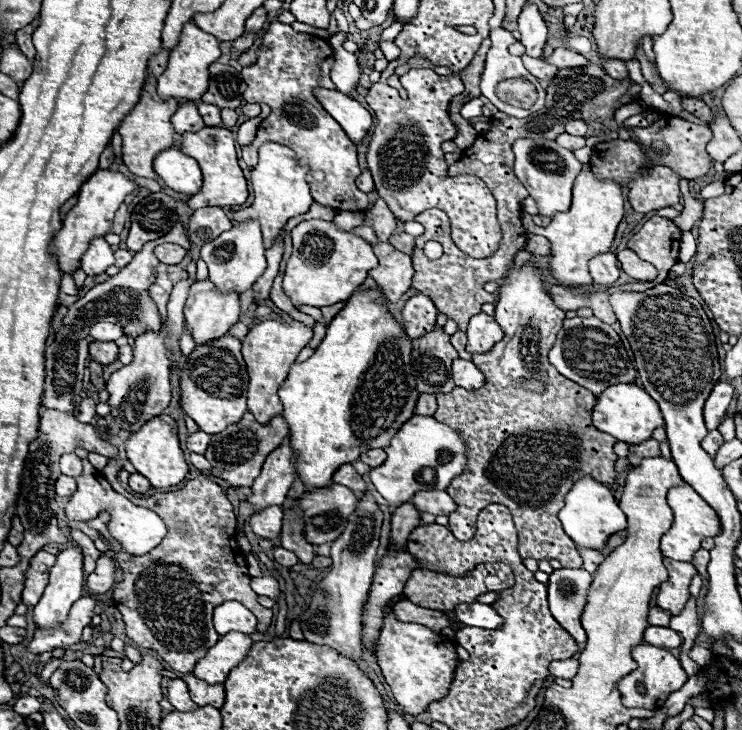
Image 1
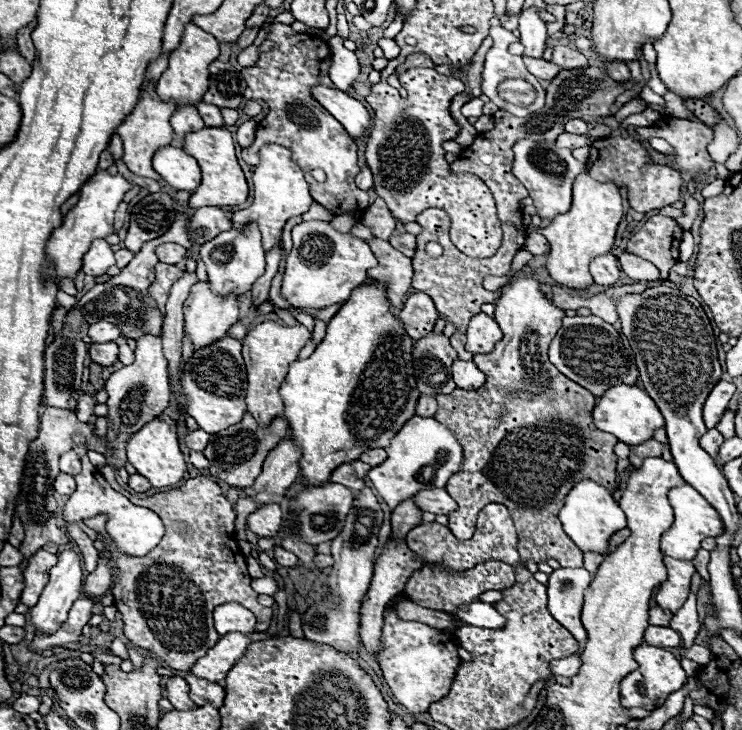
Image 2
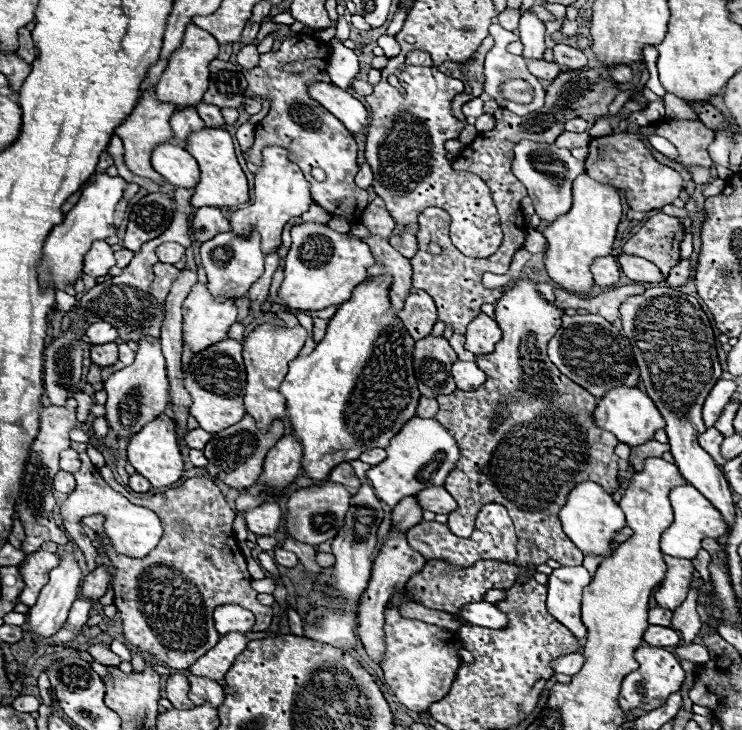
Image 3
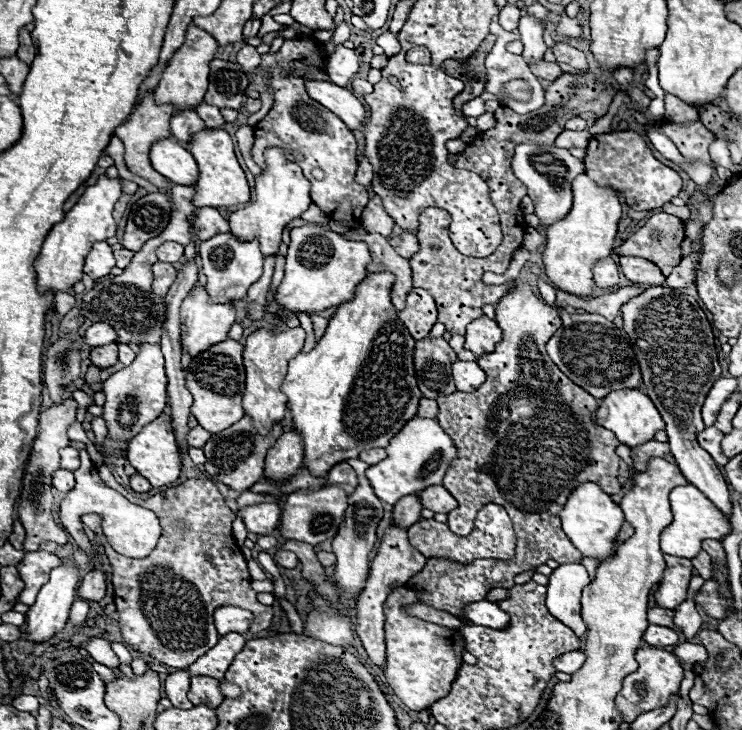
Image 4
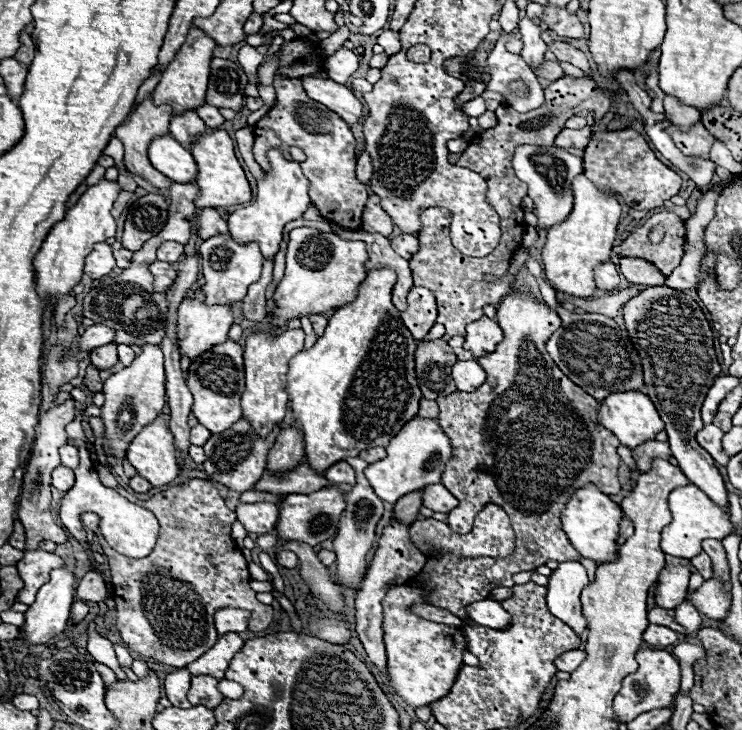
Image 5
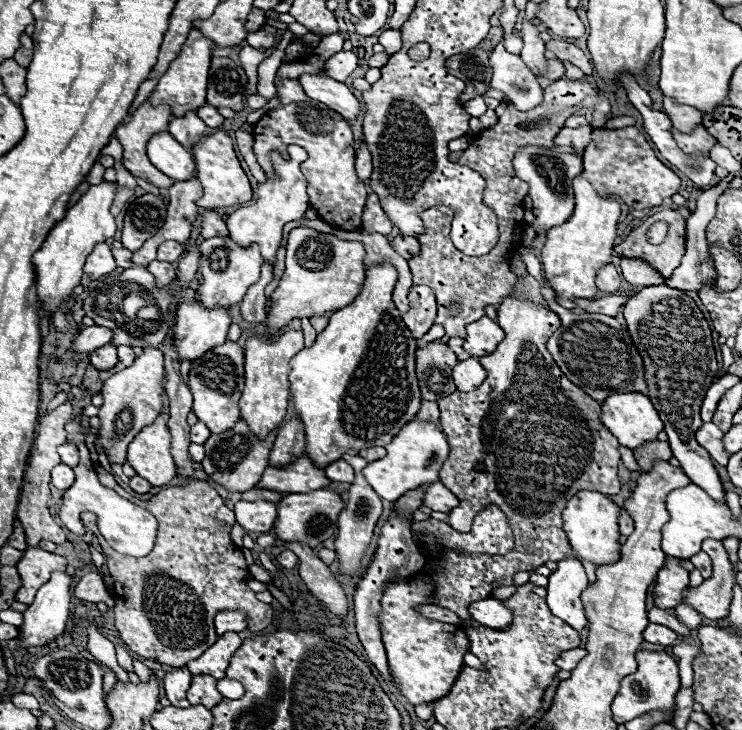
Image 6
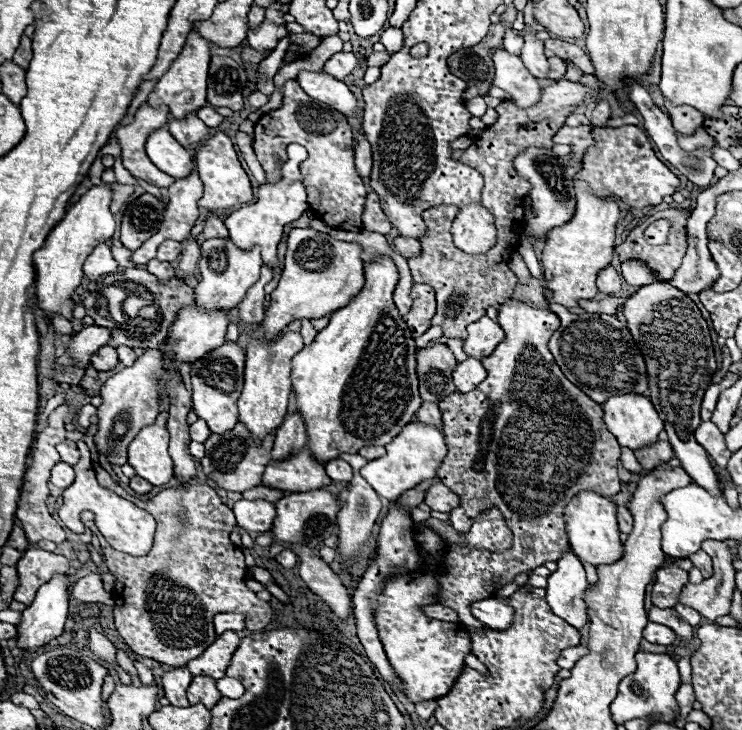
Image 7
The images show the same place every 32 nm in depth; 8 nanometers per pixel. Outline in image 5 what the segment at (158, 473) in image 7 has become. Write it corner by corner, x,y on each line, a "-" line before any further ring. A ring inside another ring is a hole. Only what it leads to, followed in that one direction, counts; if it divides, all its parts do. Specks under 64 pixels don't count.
160,414
152,424
144,426
128,446
128,462
152,486
170,484
180,472
168,420
168,414

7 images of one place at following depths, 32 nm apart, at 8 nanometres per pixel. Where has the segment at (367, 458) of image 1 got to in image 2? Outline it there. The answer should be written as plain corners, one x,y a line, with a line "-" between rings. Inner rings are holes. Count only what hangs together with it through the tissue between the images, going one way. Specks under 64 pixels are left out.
374,448
374,450
364,452
364,454
360,456
360,460
364,460
364,462
370,464
370,466
378,466
378,464
382,464
382,462
386,460
386,452
384,452
382,448

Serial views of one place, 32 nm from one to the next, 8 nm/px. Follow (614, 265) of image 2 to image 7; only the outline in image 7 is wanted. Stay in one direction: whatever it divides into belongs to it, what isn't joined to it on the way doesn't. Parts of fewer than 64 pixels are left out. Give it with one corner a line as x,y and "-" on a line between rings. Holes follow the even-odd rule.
606,266
596,278
596,286
604,294
616,294
620,290
620,286
622,286
622,278
612,266

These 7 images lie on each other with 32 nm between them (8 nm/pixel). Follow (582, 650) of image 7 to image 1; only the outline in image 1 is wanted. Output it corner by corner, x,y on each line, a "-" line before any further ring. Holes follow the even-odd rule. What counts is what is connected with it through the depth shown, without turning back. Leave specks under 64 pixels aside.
572,656
572,658
568,658
568,660
554,660
552,664
550,664
550,674
554,676
554,678
566,678
566,680
572,680
574,676
576,676
576,672
578,672
578,658
576,656

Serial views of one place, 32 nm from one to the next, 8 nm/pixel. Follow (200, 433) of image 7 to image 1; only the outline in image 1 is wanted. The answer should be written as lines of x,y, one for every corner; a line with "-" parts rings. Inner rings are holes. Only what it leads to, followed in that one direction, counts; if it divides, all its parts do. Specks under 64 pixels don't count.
194,432
194,434
190,434
188,438
186,438
186,446
192,450
192,452
198,452
198,454
204,454
206,452
206,446
208,446
208,442
210,442
210,434
206,434
206,432

